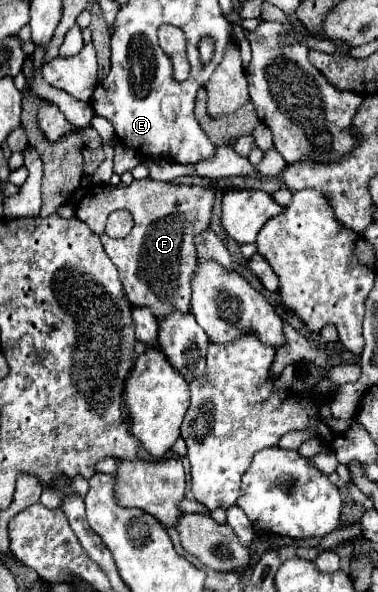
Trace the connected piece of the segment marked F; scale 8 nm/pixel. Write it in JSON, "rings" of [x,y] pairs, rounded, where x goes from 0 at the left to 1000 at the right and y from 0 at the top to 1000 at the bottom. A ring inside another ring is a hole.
{"rings":[[[402,301],[354,304],[344,314],[249,311],[201,351],[201,365],[233,378],[270,405],[280,429],[312,449],[333,503],[354,520],[397,520],[423,541],[455,527],[503,530],[508,463],[524,449],[513,402],[556,382],[561,345],[571,334],[566,314],[481,314],[455,307],[413,307]],[[302,355],[339,355],[354,368],[354,385],[328,405],[280,399],[280,368]]]}

